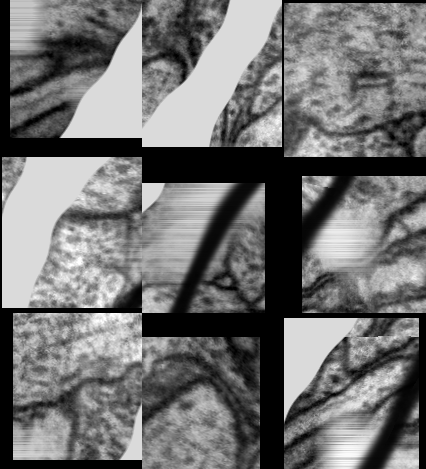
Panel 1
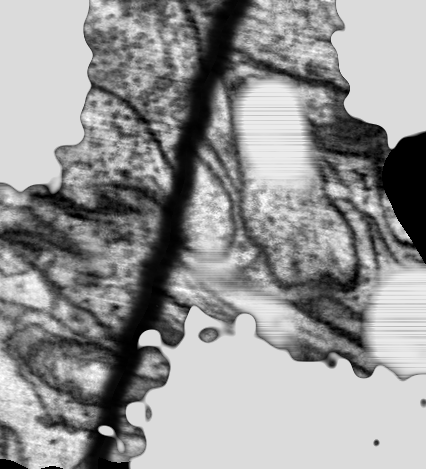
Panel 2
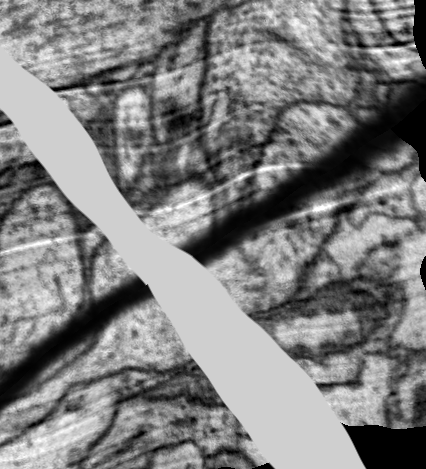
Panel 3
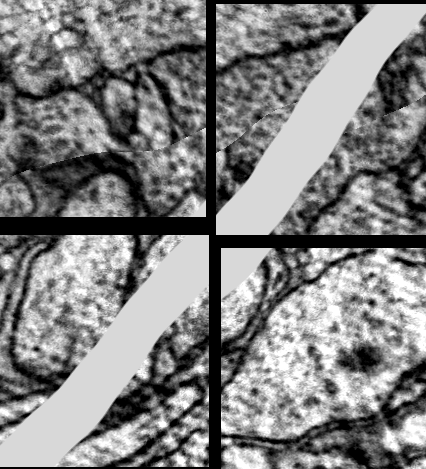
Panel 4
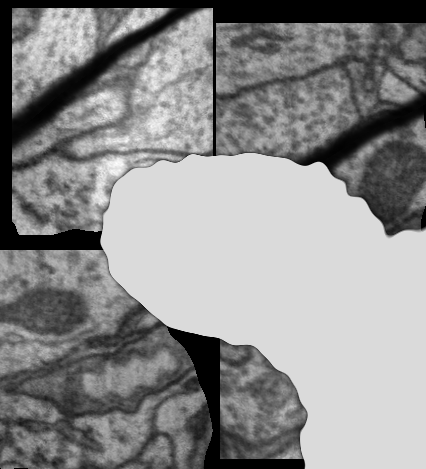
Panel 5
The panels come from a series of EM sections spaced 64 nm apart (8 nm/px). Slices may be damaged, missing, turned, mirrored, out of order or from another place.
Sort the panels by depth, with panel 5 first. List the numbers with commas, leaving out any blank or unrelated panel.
5, 4, 1, 3, 2

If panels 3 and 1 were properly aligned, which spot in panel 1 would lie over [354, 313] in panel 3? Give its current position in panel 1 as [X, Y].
[417, 265]

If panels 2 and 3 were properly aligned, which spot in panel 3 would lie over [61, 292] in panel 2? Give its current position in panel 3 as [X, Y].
[320, 239]

